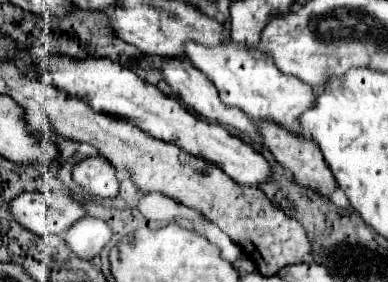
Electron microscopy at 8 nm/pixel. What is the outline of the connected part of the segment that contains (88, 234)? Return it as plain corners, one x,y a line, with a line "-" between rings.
82,218
78,220
66,234
66,244
80,256
80,258
94,258
100,250
110,242
112,230
104,220
98,218

